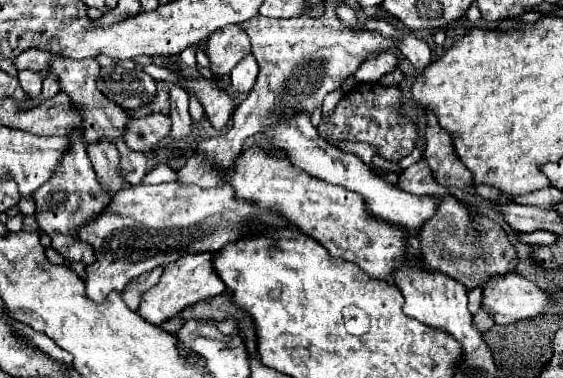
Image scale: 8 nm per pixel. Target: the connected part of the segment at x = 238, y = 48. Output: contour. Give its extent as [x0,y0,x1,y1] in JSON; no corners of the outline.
[206,25,250,77]

